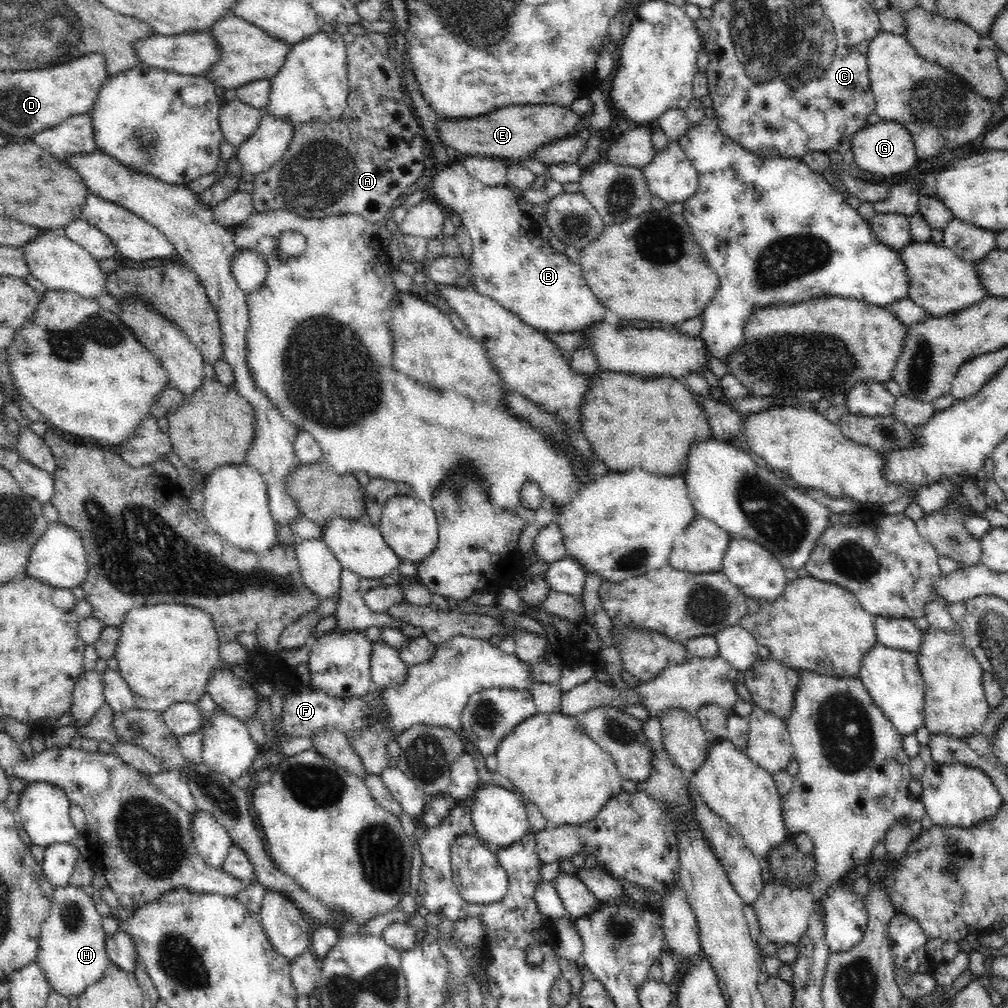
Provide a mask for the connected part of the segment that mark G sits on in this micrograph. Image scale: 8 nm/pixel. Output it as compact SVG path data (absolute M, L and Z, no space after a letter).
M880 121L872 125L867 124L861 130L856 131L851 142L851 151L854 154L856 164L862 170L874 174L882 174L882 176L892 176L893 174L906 172L918 162L910 131L893 121Z

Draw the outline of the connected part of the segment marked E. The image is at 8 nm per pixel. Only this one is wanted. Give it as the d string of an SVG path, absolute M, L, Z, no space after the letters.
M508 105L472 121L441 119L436 122L436 129L445 147L458 150L463 155L527 159L542 146L573 136L572 132L577 132L576 126L582 117L574 114L570 107L562 108L560 105Z

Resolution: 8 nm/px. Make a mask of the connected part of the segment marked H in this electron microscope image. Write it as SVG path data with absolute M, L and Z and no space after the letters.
M68 884L53 890L51 907L41 928L38 960L35 961L51 980L52 994L78 999L88 986L93 986L104 976L110 961L102 919L94 901L80 887Z

